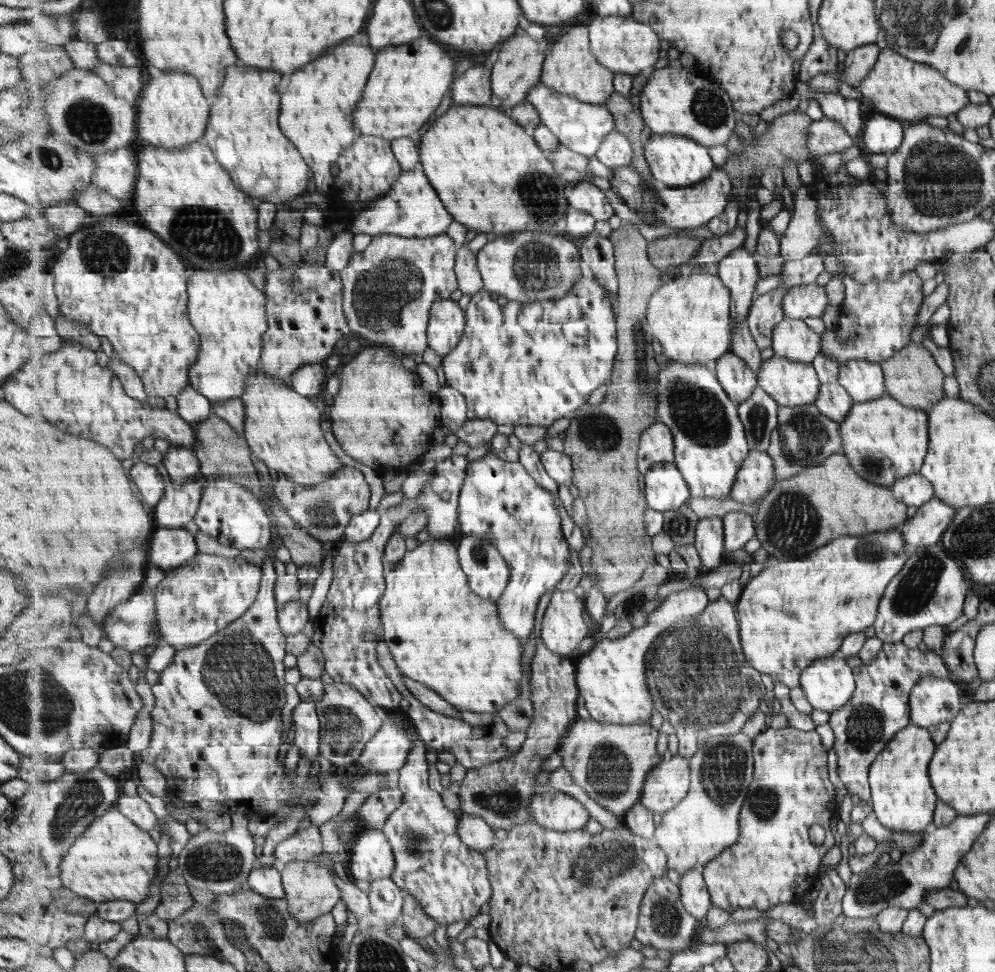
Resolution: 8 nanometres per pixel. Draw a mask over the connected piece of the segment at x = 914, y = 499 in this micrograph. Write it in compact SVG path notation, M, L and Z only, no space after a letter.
M919 472L895 479L892 484L889 488L893 491L894 497L905 503L905 506L919 508L934 496L934 488Z

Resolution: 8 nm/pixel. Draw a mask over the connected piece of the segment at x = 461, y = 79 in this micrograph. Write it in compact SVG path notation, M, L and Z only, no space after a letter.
M480 65L469 67L469 70L455 77L452 96L454 106L472 104L472 106L490 107L493 96L492 76L492 69Z

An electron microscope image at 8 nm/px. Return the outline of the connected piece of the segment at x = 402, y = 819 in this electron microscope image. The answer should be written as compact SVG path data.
M415 735L413 749L411 749L411 753L409 753L409 757L407 757L407 764L400 770L399 775L400 785L397 788L403 790L403 805L391 814L382 828L385 837L391 841L391 846L393 846L393 850L395 851L396 869L392 874L392 878L395 883L401 887L403 892L409 891L409 893L413 893L413 895L419 899L419 903L423 905L425 912L429 913L429 915L438 922L437 926L443 924L449 926L459 921L465 921L469 924L469 920L471 920L473 916L477 916L479 911L483 911L483 908L489 904L489 899L491 899L491 895L493 895L491 874L489 874L489 869L487 869L487 860L485 859L484 852L474 851L471 847L466 846L466 843L463 842L461 836L459 836L459 823L461 823L459 822L459 811L449 810L449 808L443 804L443 798L441 798L439 793L429 788L429 763L427 763L427 750L428 747L424 740L420 738L420 735Z

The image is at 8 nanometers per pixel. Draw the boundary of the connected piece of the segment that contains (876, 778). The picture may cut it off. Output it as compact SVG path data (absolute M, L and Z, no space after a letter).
M908 725L887 750L883 749L883 758L873 762L870 768L870 785L872 788L872 810L887 830L893 832L924 832L931 827L938 798L931 787L927 768L933 756L935 744L925 729Z

